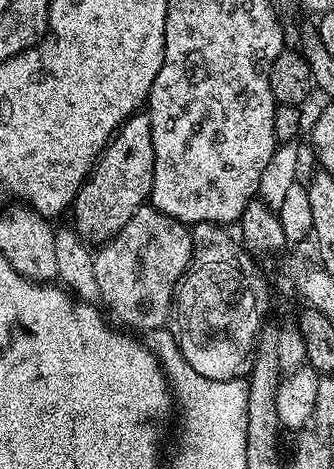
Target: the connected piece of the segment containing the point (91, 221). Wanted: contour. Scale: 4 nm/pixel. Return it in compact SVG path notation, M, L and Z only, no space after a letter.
M137 114L121 124L120 131L109 140L78 190L70 209L71 215L76 215L76 233L89 245L107 244L140 208L149 203L153 186L154 142L150 134L150 118L146 114Z

